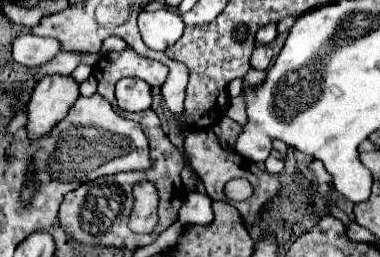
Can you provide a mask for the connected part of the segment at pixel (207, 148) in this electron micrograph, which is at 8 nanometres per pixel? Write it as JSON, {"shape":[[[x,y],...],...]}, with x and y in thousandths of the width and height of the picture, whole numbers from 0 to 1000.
{"shape":[[[524,502],[524,510],[497,510],[492,533],[487,533],[487,603],[497,611],[503,626],[503,650],[513,658],[513,673],[524,681],[524,696],[534,704],[539,720],[539,743],[550,751],[555,774],[576,774],[576,782],[597,782],[592,751],[587,751],[587,728],[592,728],[592,704],[608,704],[618,689],[639,689],[650,696],[661,720],[666,720],[666,759],[650,774],[650,782],[608,782],[603,790],[639,837],[639,852],[650,868],[666,868],[682,813],[724,759],[734,751],[734,704],[724,689],[713,689],[708,673],[687,665],[666,626],[634,611],[629,595],[613,595],[608,580],[587,580],[571,525],[555,510],[555,502]]]}

